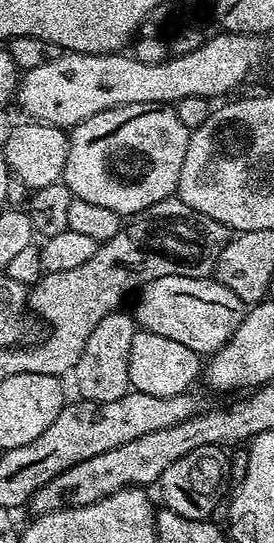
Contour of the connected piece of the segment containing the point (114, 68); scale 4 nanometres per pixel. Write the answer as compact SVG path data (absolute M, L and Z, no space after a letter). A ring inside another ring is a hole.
M217 32L207 37L196 48L196 52L188 52L188 56L170 56L160 64L140 64L129 53L113 54L75 54L62 52L52 56L40 68L32 68L21 75L16 91L16 106L26 113L27 119L45 122L48 126L73 128L79 122L88 120L88 116L96 116L96 112L104 112L108 108L127 106L128 104L176 104L184 100L184 96L200 96L217 100L221 94L230 94L238 84L244 83L256 66L258 46L249 34L231 34Z

